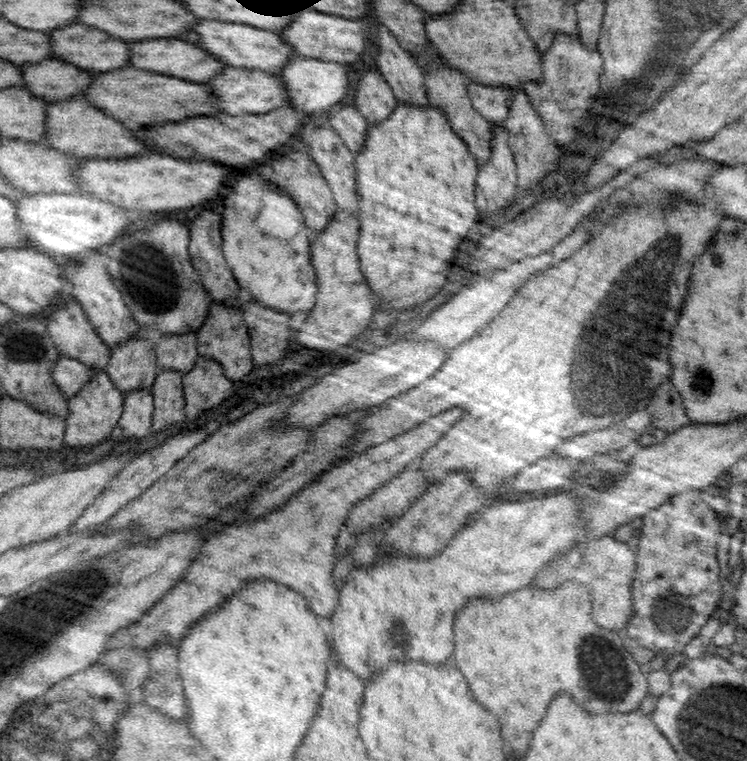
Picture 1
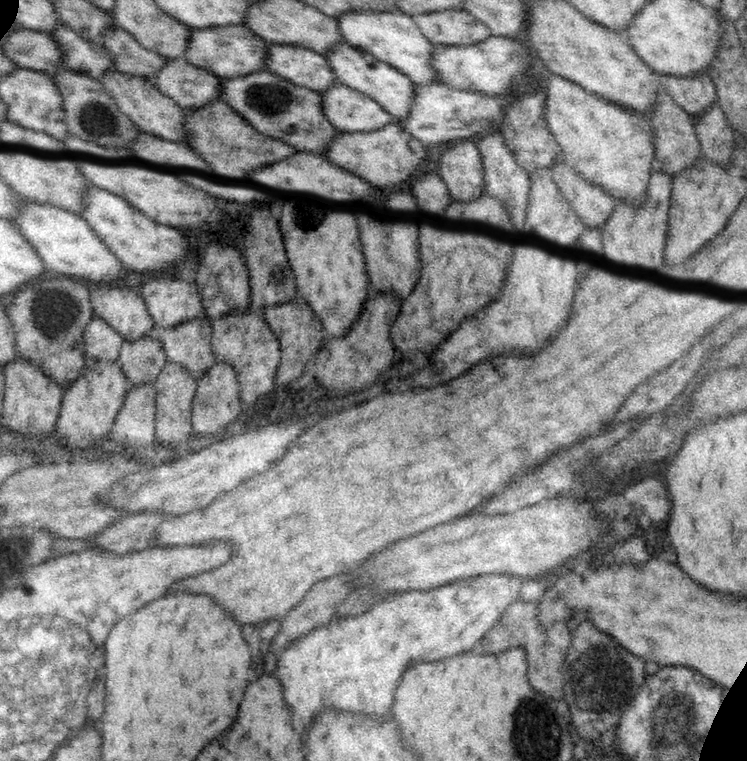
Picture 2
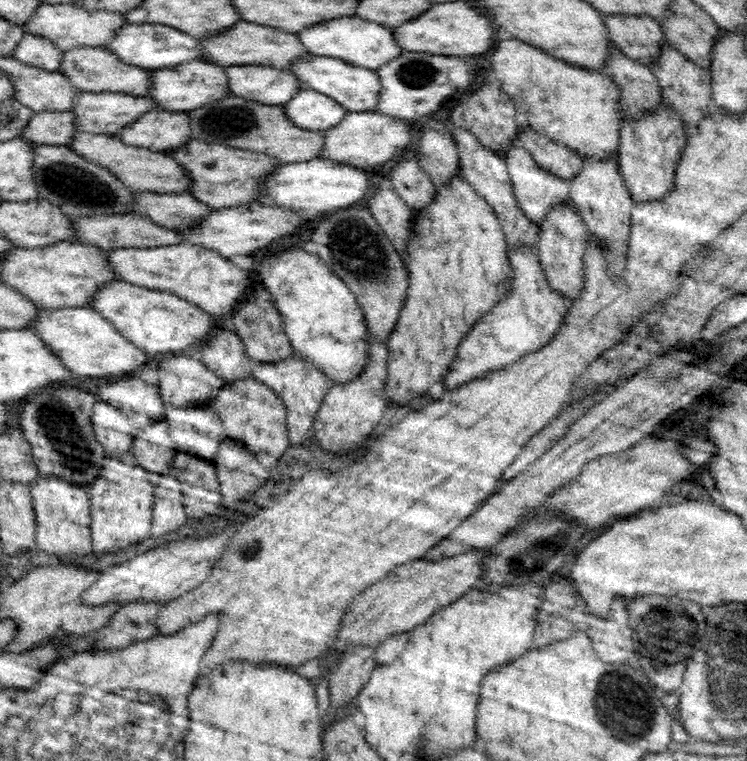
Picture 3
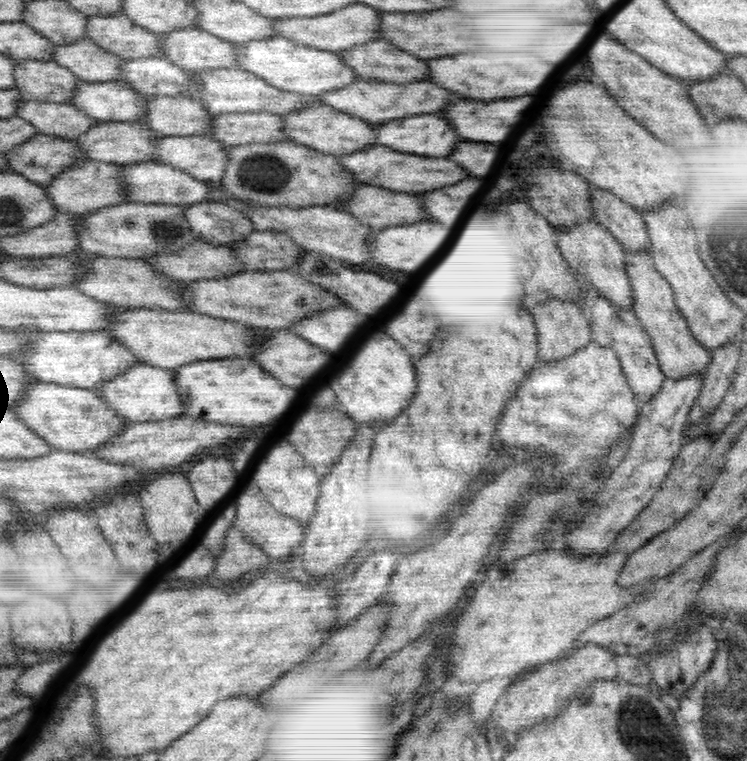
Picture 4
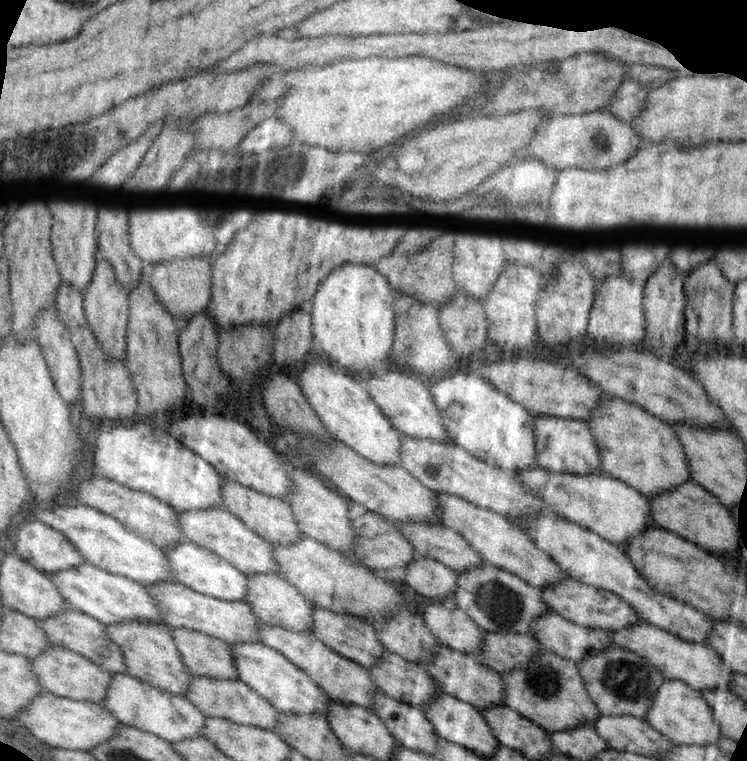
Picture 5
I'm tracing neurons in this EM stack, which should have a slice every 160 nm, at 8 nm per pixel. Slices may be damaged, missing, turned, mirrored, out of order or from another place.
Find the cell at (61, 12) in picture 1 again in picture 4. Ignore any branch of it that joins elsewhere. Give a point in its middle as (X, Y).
(285, 66)

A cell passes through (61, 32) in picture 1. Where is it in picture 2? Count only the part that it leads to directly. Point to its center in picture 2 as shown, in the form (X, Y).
(227, 51)

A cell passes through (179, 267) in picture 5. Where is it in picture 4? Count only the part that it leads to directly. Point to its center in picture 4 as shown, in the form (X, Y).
(563, 327)

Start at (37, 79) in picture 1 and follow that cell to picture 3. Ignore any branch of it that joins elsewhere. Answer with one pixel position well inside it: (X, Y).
(158, 130)

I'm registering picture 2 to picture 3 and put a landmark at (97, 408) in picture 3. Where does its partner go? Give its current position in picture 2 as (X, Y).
(100, 335)

